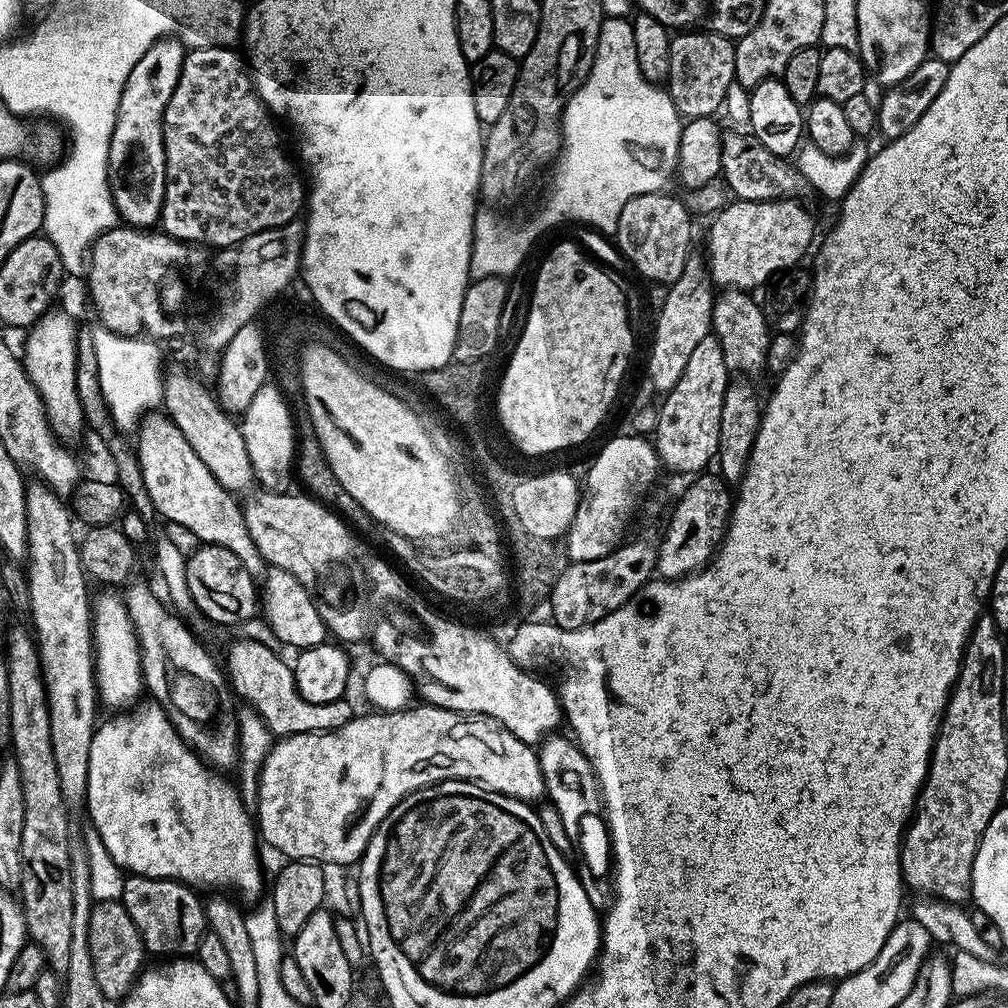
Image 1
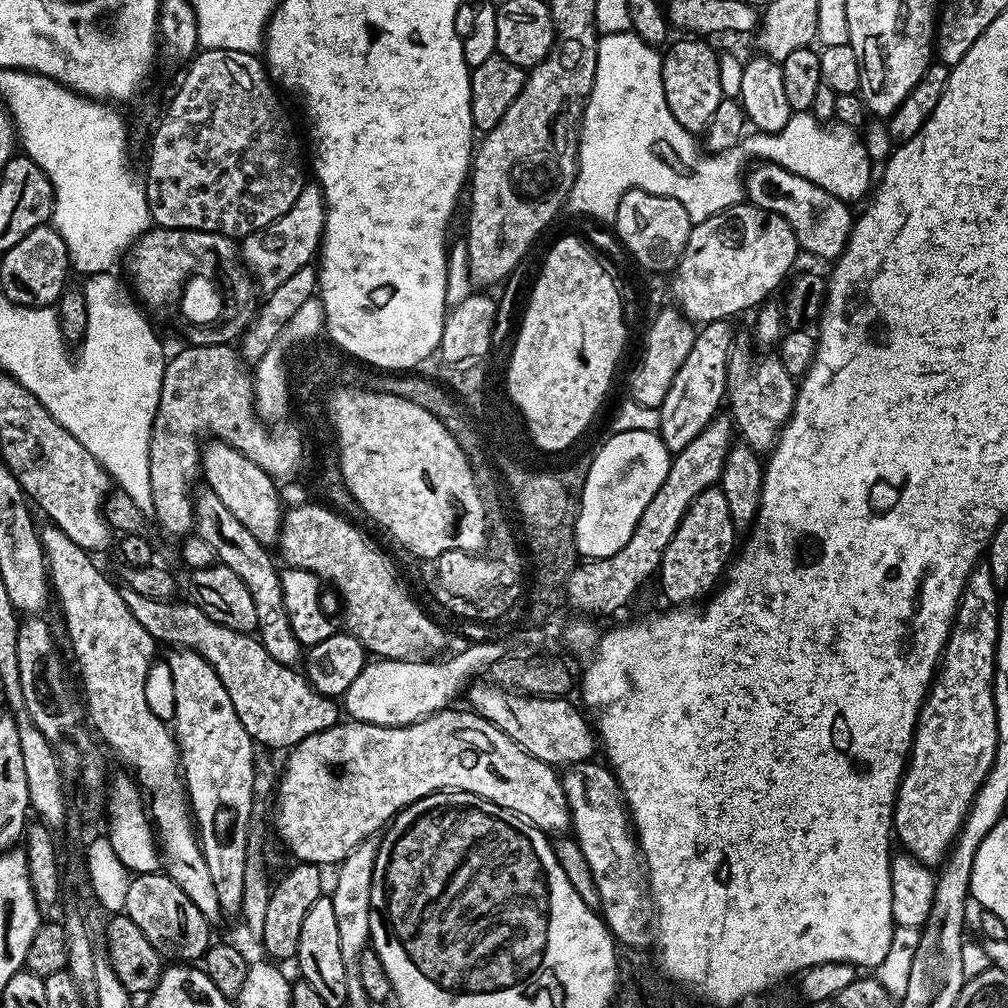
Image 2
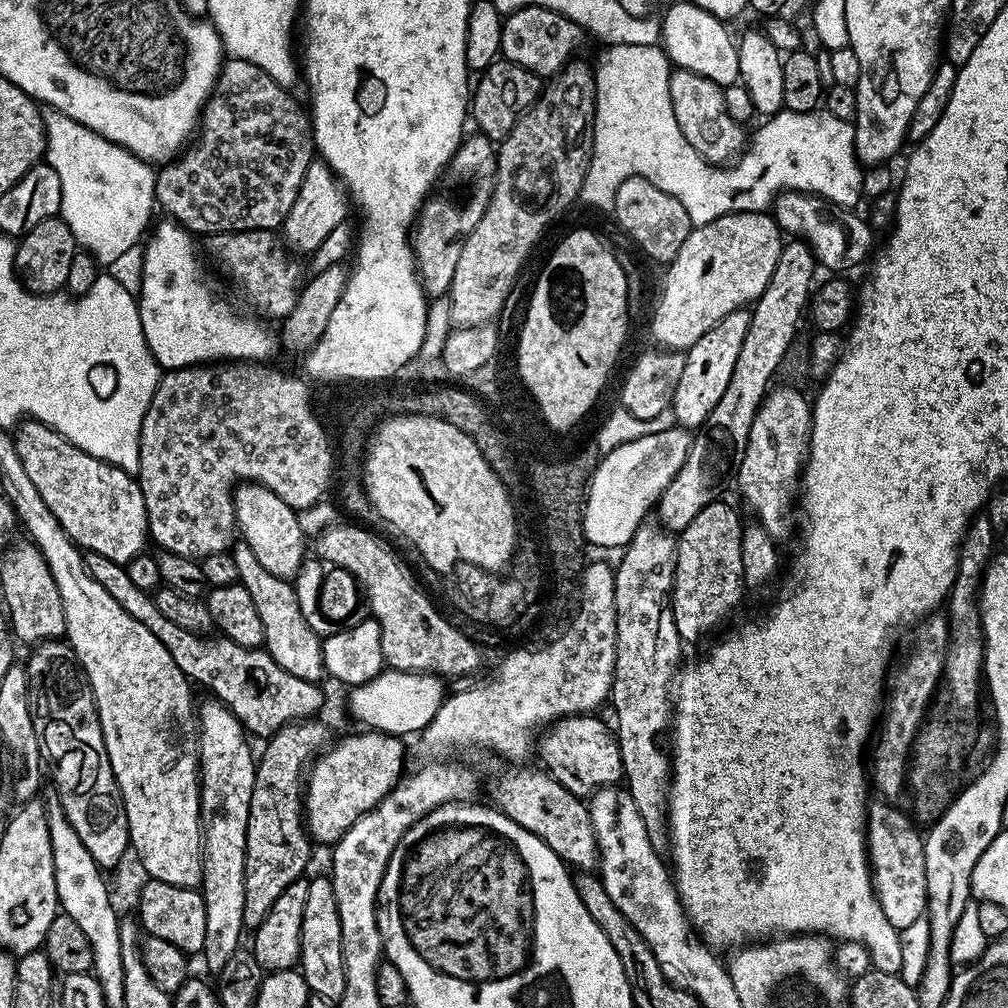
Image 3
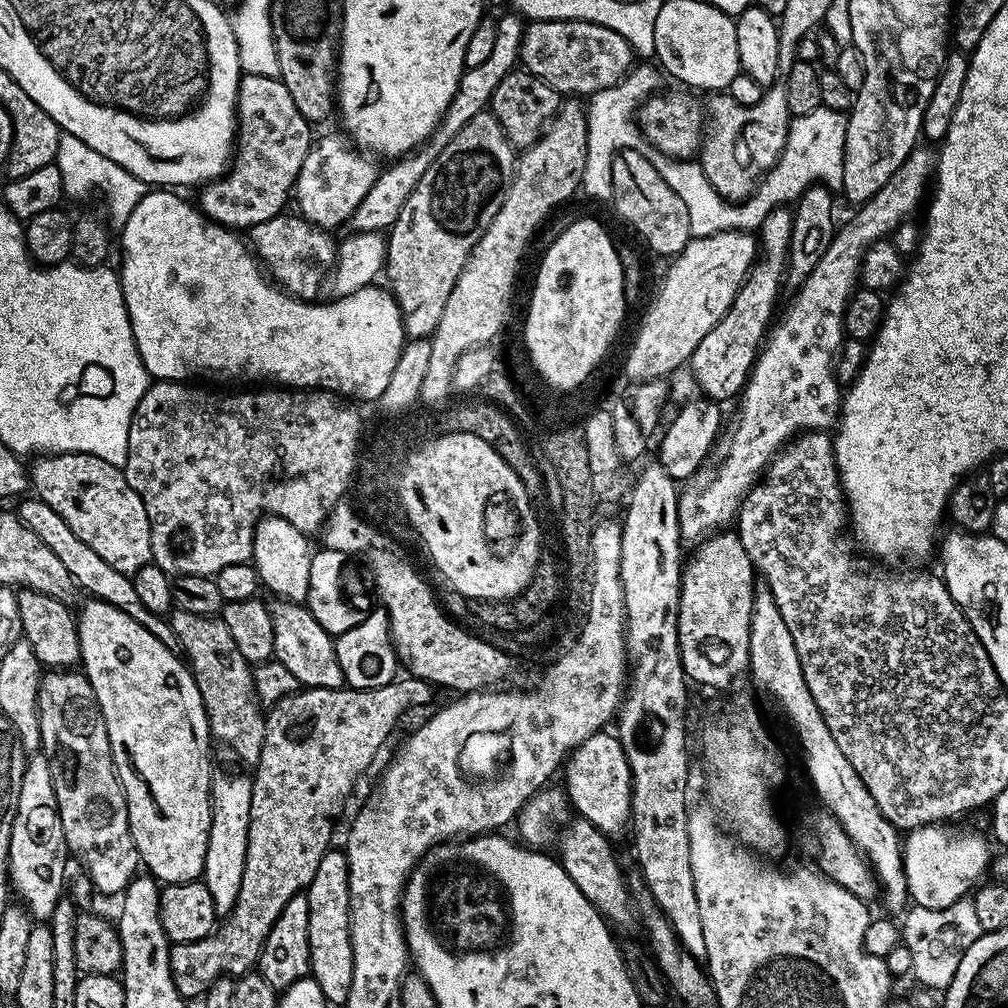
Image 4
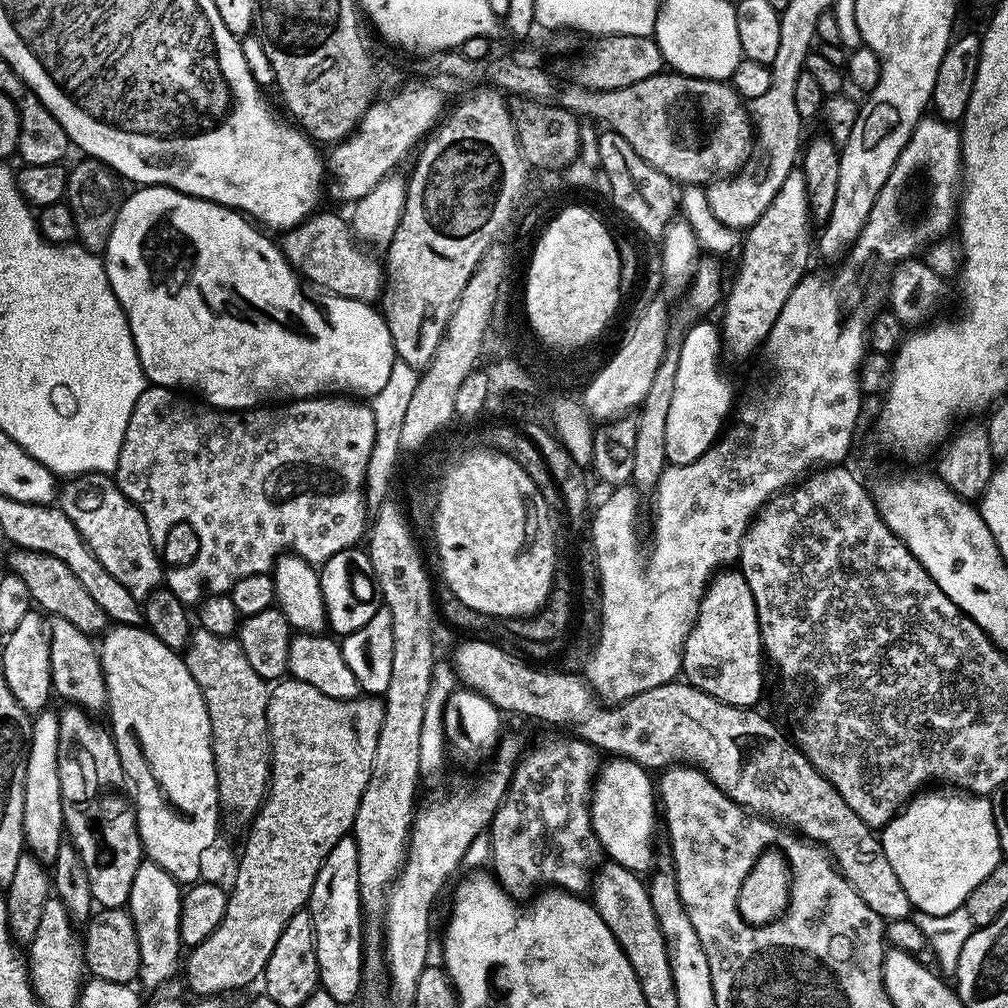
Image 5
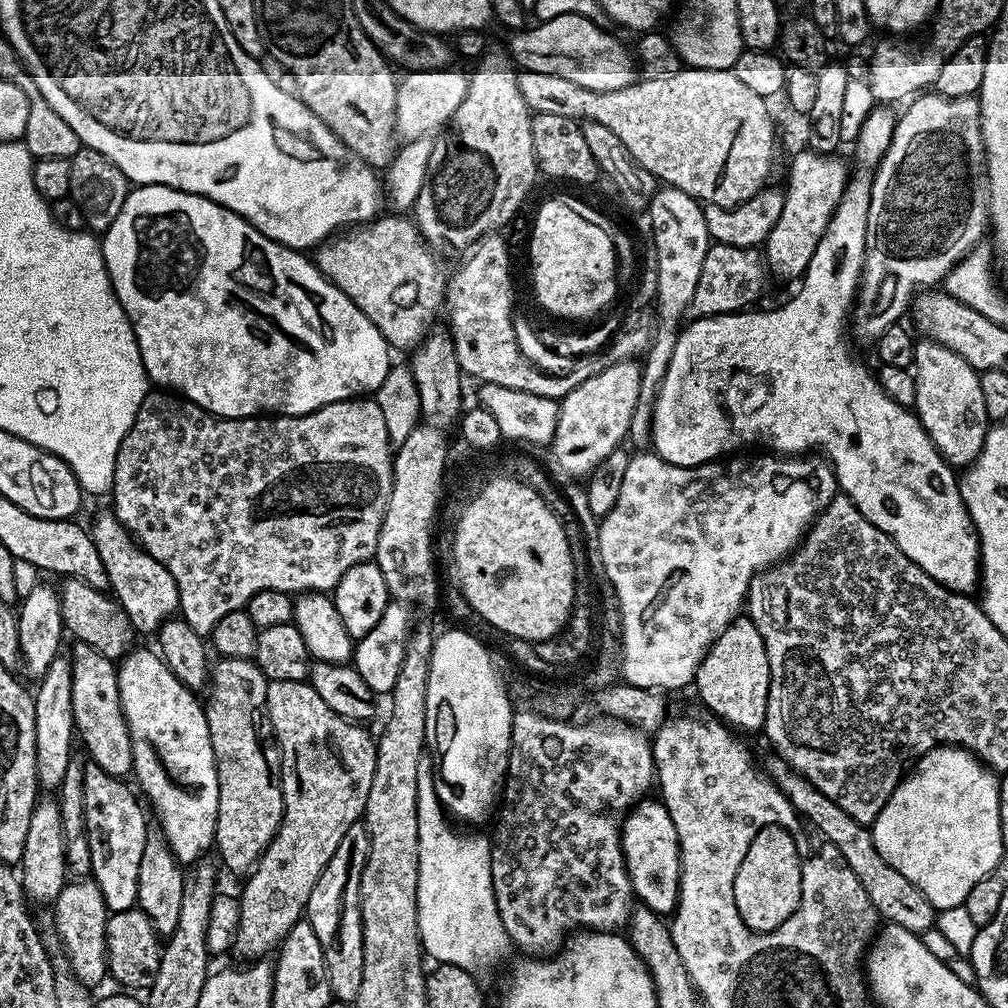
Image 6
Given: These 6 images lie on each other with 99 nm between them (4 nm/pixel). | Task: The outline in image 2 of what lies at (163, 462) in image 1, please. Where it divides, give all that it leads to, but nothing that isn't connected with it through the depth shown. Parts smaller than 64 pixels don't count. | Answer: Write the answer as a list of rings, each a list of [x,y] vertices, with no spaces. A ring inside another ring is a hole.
[[[207,490],[201,492],[201,496],[197,495],[194,500],[195,531],[202,538],[206,538],[206,542],[210,542],[210,546],[214,546],[217,561],[225,564],[230,570],[234,570],[234,574],[238,574],[238,578],[242,578],[242,582],[246,582],[246,590],[250,590],[250,598],[254,598],[254,610],[258,613],[255,635],[262,642],[266,654],[270,654],[270,658],[274,658],[274,662],[282,662],[289,666],[299,665],[299,660],[300,663],[302,660],[302,645],[294,636],[294,630],[290,630],[286,602],[282,600],[280,568],[272,561],[272,556],[268,553],[271,551],[262,542],[258,542],[258,538],[254,538],[254,534],[250,534],[250,530],[246,530],[246,526],[242,526],[242,522],[238,522],[238,518],[234,518],[234,514],[230,514],[230,510],[226,510],[226,506],[219,500],[218,494]]]

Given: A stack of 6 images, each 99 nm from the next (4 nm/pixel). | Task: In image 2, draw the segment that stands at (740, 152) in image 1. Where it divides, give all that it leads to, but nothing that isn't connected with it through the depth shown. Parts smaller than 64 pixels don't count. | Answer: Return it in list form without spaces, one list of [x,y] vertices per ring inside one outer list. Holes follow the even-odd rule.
[[[756,162],[747,169],[744,176],[744,191],[747,203],[783,218],[792,227],[797,245],[820,260],[834,262],[842,254],[852,233],[854,212],[843,200],[834,198],[822,186],[814,186],[806,178],[794,174],[777,164]]]

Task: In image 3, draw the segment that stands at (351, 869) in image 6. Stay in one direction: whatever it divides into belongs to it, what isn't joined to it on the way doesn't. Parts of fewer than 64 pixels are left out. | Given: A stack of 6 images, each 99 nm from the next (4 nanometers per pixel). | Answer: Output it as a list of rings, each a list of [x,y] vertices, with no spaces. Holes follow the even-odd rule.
[[[327,875],[311,877],[306,890],[306,910],[302,910],[302,934],[300,935],[299,971],[304,973],[308,991],[313,996],[339,1002],[342,990],[346,990],[346,974],[342,962],[342,922],[338,922],[338,902],[334,902],[334,886]]]

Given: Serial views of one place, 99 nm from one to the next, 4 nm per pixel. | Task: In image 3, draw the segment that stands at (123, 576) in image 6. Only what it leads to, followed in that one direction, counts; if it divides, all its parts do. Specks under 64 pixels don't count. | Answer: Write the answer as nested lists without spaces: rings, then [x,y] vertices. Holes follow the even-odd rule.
[[[21,420],[14,429],[14,439],[18,458],[42,494],[42,502],[50,506],[50,514],[85,553],[102,554],[110,562],[125,565],[145,551],[144,543],[150,540],[148,515],[140,482],[133,473],[86,454],[40,420]]]

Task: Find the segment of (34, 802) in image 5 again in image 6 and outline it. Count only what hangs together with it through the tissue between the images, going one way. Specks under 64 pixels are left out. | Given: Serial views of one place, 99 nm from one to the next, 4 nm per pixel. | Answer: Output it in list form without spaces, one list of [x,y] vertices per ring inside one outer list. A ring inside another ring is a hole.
[[[61,654],[54,658],[54,662],[50,662],[50,670],[46,670],[44,676],[39,677],[37,688],[34,688],[34,736],[36,738],[36,783],[41,789],[52,788],[52,790],[59,789],[62,778],[66,778],[66,770],[70,766],[70,762],[74,759],[74,752],[72,752],[72,740],[74,744],[74,733],[76,730],[76,723],[74,722],[74,710],[70,702],[70,682],[72,681],[72,662],[67,655]]]

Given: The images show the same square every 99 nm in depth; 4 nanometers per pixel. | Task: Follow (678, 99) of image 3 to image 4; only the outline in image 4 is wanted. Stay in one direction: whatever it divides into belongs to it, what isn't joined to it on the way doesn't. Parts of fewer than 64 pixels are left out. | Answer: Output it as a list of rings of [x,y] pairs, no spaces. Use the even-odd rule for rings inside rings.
[[[724,90],[707,98],[706,123],[698,153],[700,169],[722,199],[743,202],[755,192],[765,172],[776,165],[784,149],[784,141],[780,138],[768,140],[768,124],[759,107],[740,104]]]

